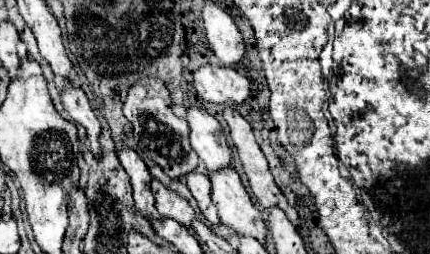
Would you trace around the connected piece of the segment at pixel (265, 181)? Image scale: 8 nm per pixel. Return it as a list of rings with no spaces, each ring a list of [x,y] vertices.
[[[230,107],[224,109],[224,119],[226,119],[228,127],[230,127],[230,139],[232,139],[234,147],[236,147],[236,151],[238,151],[244,173],[248,175],[248,181],[250,181],[250,189],[252,189],[254,197],[258,199],[258,203],[264,209],[268,209],[272,205],[280,207],[286,213],[286,217],[294,225],[298,225],[298,213],[286,201],[282,191],[274,183],[274,177],[272,177],[272,173],[268,169],[264,153],[260,151],[260,145],[254,139],[250,123],[238,111],[234,111]]]

